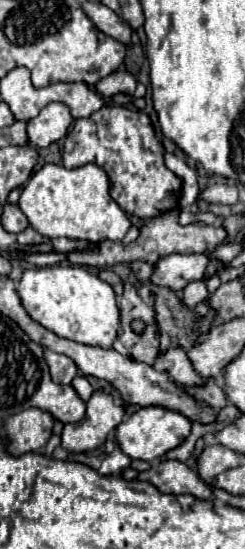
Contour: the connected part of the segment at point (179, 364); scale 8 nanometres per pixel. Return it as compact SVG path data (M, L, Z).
M169 347L163 355L161 355L165 361L171 363L171 367L167 369L169 377L177 383L177 385L183 385L183 387L201 387L205 381L195 373L187 353L183 347Z

